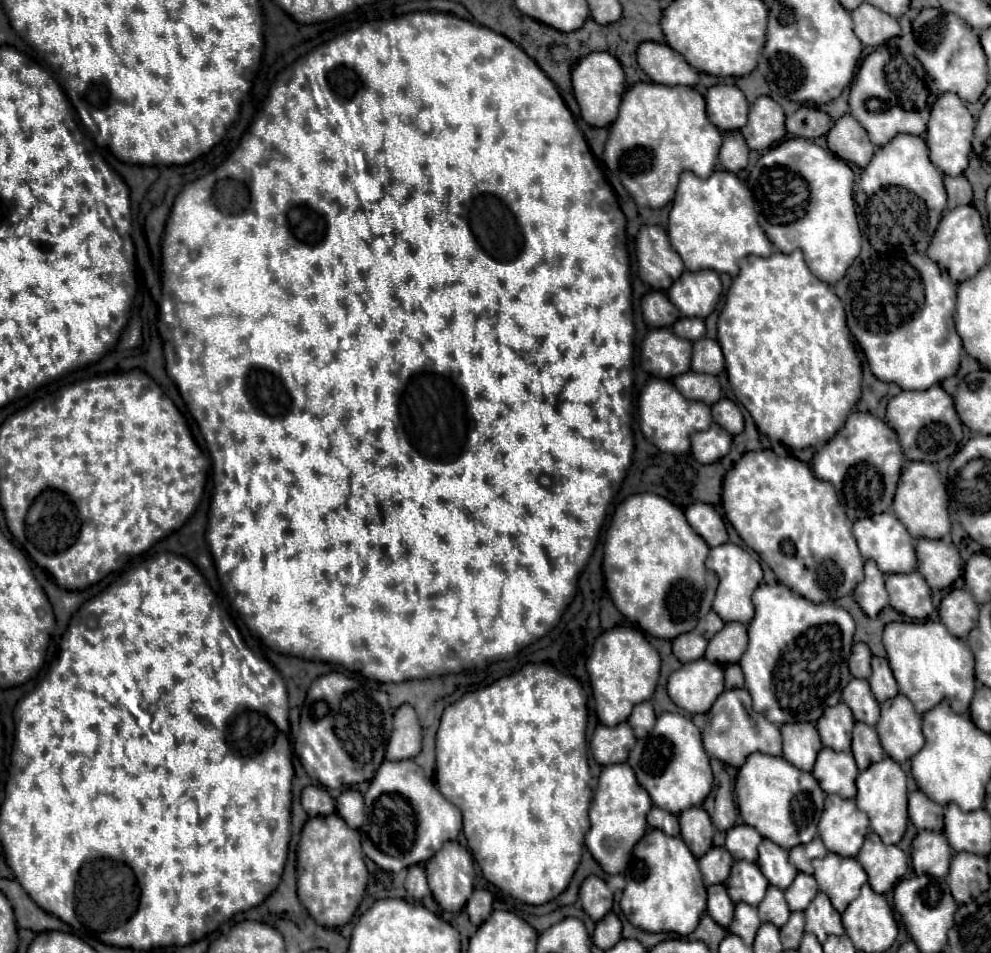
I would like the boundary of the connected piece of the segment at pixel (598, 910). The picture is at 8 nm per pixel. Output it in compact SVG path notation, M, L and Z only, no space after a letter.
M588 876L578 892L578 900L584 912L594 920L602 920L612 908L612 892L608 890L606 882L598 876Z

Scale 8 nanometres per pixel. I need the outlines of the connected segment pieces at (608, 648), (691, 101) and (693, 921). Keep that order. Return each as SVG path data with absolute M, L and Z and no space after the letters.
M614 626L594 640L586 670L590 674L598 720L604 726L616 726L628 720L636 704L652 698L660 674L660 656L638 628Z
M636 82L624 92L624 102L620 104L620 112L608 132L608 142L604 146L604 164L632 194L636 204L648 208L662 208L672 202L680 172L690 170L700 178L708 178L714 172L716 158L722 146L722 134L708 120L704 96L696 88L668 88L656 82Z
M656 828L648 830L632 852L632 860L624 874L626 888L620 908L630 924L646 932L690 934L706 910L706 886L698 870L698 860L688 852L680 836L668 836Z

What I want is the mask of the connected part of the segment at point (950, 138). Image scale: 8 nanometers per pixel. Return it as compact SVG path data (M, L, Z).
M952 92L942 94L932 106L932 116L926 132L926 144L932 164L948 176L962 174L968 166L968 154L972 152L972 144L970 144L972 132L974 132L974 118L968 112L968 108L962 104L962 100L958 96L952 96Z

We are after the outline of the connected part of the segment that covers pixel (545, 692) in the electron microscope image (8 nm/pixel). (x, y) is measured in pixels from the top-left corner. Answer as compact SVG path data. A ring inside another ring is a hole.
M526 664L522 670L502 676L496 682L478 688L474 692L466 692L460 700L444 708L440 726L436 732L436 786L440 788L442 796L462 808L464 816L464 836L468 840L468 848L474 854L474 860L478 862L482 876L492 882L502 892L514 896L520 902L526 904L544 904L556 898L566 890L570 884L570 878L580 862L582 846L584 846L584 834L590 828L588 820L588 806L592 800L592 788L590 788L590 770L588 770L588 758L586 758L586 698L580 682L572 676L560 674L550 664Z

